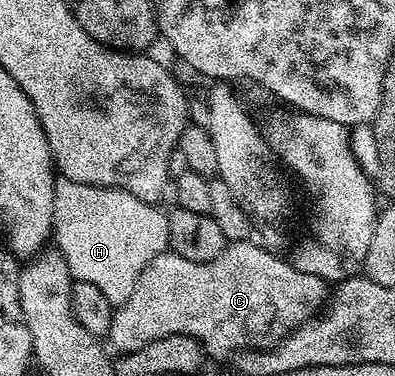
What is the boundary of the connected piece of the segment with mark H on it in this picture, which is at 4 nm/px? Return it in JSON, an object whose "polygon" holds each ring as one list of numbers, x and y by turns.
{"polygon":[[57,176,54,187,54,219,52,231,55,248,66,259,66,267,73,278,86,283,94,283,110,299,112,306,126,303,134,292,134,283,142,275,145,267,156,256,168,249,168,213,160,210,159,204,143,201,130,195,125,189,107,189,86,183,74,183,70,179]]}

